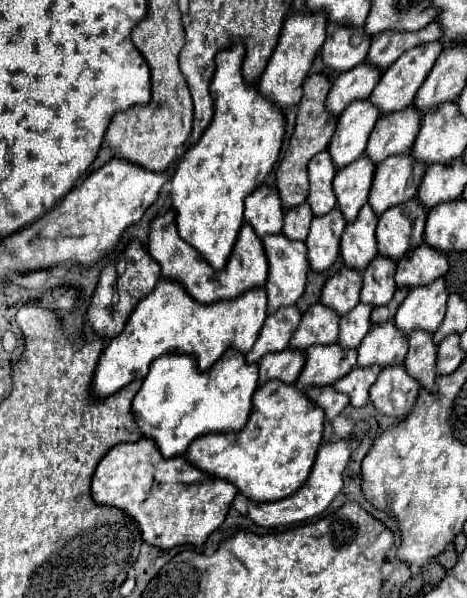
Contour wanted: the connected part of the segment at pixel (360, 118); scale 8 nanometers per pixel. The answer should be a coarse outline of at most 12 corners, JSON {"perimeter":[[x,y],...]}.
{"perimeter":[[352,102],[328,146],[336,168],[364,154],[378,110]]}

